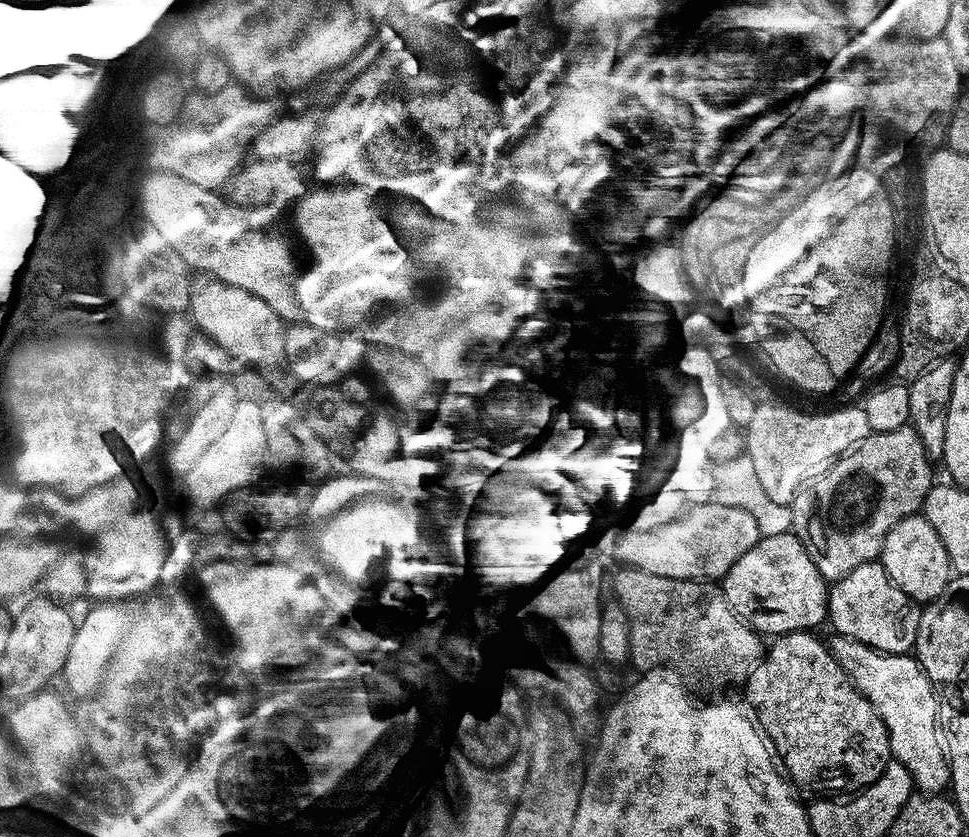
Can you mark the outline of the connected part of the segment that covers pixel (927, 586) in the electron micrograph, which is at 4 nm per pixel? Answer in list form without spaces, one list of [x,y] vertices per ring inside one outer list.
[[[913,510],[894,518],[890,526],[880,539],[878,558],[890,570],[894,582],[898,582],[910,594],[917,596],[921,602],[927,602],[932,596],[936,596],[948,584],[950,565],[946,546],[942,546],[942,538],[934,534],[934,526],[926,522],[924,513]]]

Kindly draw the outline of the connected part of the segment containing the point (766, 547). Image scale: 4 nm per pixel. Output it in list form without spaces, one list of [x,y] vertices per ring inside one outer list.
[[[795,527],[778,530],[778,534],[761,534],[750,546],[738,554],[730,573],[733,598],[745,608],[754,619],[773,629],[792,628],[795,624],[819,625],[829,615],[832,606],[832,585],[830,573],[820,563],[817,553],[804,535]]]

